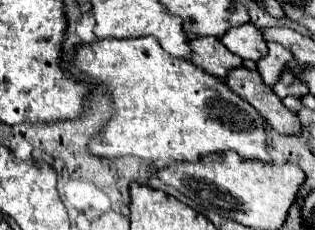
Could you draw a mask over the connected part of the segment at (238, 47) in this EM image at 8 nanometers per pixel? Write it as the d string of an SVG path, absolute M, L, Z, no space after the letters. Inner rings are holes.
M245 23L239 27L231 27L223 37L219 37L221 43L241 59L257 61L265 55L267 43L261 37L261 31L253 23Z

